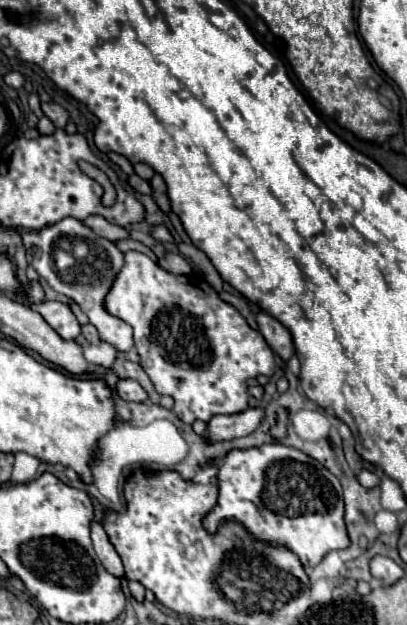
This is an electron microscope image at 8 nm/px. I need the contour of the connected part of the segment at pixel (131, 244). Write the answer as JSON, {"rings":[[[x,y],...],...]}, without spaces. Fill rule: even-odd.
{"rings":[[[125,238],[125,240],[119,240],[119,242],[115,242],[115,246],[117,246],[121,252],[127,252],[127,250],[137,250],[137,252],[143,252],[143,254],[147,254],[147,256],[149,256],[149,258],[151,258],[153,261],[158,261],[158,258],[154,252],[150,248],[147,248],[147,246],[143,246],[141,242],[137,242],[137,240]]]}

